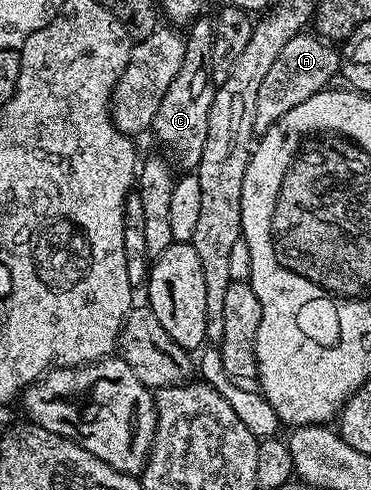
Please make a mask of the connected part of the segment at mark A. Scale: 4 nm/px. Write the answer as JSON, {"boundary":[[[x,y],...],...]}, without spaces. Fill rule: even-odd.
{"boundary":[[[305,30],[290,38],[290,42],[282,46],[278,58],[274,58],[274,66],[270,66],[266,78],[262,78],[262,87],[258,90],[258,106],[254,108],[257,133],[262,134],[267,128],[274,126],[274,122],[278,122],[278,118],[282,118],[286,110],[294,110],[298,102],[306,102],[306,98],[329,87],[335,81],[332,79],[340,76],[341,55],[341,49],[335,43],[311,31]]]}

